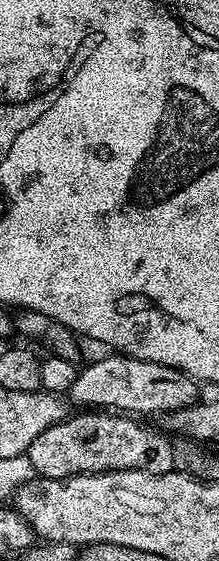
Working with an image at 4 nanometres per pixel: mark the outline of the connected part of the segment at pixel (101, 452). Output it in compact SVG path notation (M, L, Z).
M99 409L85 414L65 417L45 433L40 433L29 445L26 457L36 476L45 479L64 479L74 475L92 475L102 471L147 471L164 475L175 470L174 442L162 430L151 432L142 427L138 418L127 413L104 413Z

